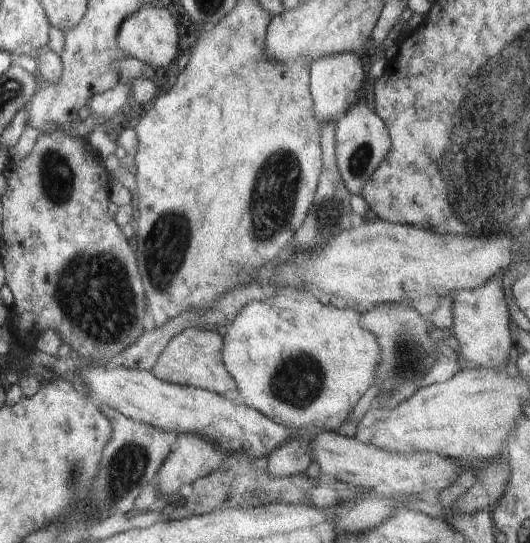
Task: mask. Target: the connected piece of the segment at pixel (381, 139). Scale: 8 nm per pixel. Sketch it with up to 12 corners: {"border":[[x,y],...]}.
{"border":[[357,102],[335,123],[337,168],[361,195],[390,150],[388,128]]}

